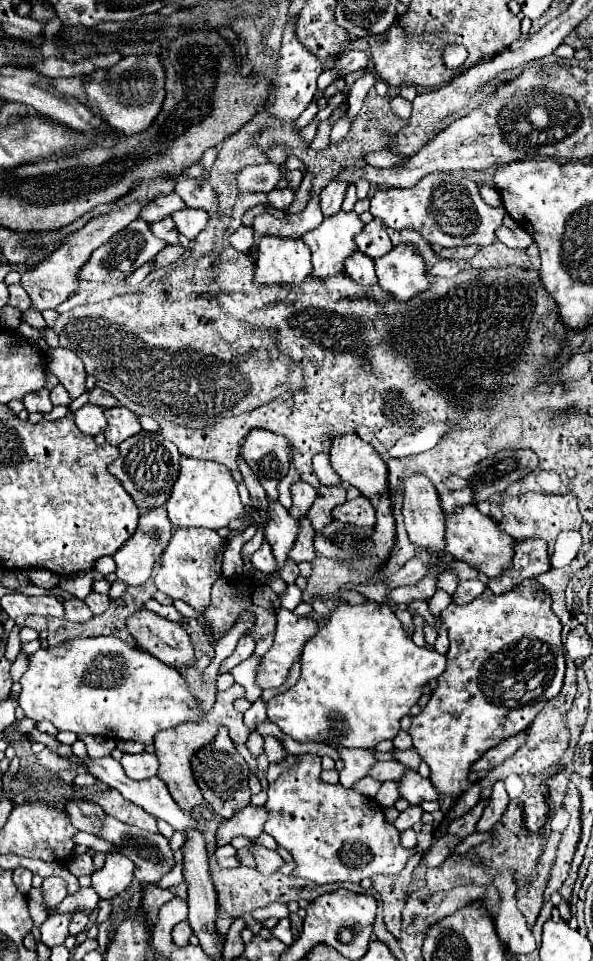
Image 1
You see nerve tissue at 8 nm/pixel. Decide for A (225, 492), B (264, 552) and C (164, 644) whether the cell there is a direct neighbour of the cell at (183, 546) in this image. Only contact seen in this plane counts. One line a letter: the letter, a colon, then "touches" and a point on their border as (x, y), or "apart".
A: touches (197, 526)
B: apart
C: apart

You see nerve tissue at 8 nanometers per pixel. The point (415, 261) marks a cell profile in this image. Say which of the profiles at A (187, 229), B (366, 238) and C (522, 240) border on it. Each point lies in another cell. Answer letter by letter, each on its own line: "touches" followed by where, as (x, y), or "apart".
A: apart
B: touches (384, 254)
C: apart

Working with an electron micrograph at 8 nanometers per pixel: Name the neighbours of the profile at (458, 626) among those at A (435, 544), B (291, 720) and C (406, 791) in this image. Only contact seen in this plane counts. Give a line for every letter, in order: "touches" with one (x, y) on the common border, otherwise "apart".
A: apart
B: touches (444, 669)
C: touches (434, 786)

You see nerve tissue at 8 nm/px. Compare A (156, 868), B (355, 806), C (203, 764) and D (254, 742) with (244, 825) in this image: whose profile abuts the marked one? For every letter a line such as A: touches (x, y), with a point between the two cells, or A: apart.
A: apart
B: touches (267, 817)
C: touches (238, 810)
D: apart

